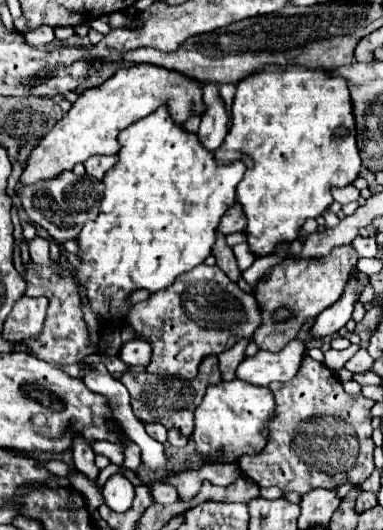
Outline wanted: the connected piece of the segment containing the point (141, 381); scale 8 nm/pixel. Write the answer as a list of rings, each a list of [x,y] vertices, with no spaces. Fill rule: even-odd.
[[[207,356],[201,362],[199,374],[193,380],[181,380],[175,376],[153,376],[153,374],[123,374],[121,382],[131,394],[131,406],[135,416],[141,422],[159,422],[165,428],[177,428],[183,436],[191,436],[193,432],[193,412],[201,404],[203,394],[209,384],[221,382],[221,372],[217,364],[217,356]]]

